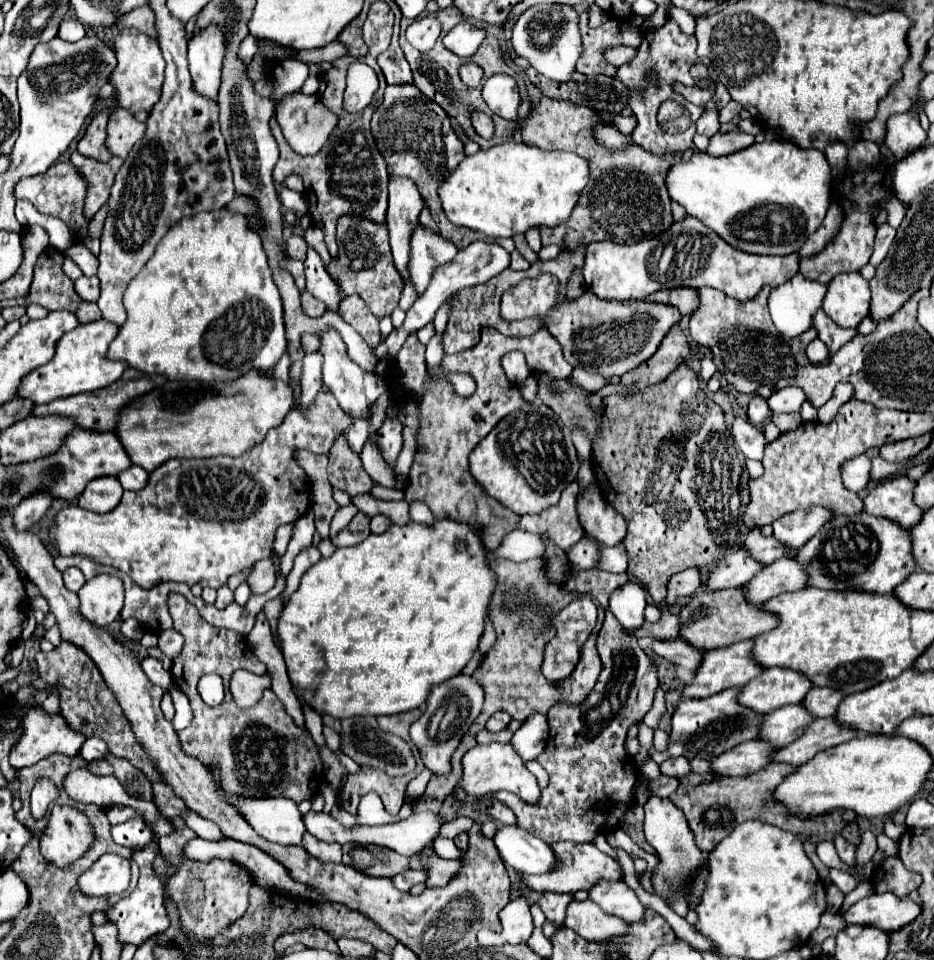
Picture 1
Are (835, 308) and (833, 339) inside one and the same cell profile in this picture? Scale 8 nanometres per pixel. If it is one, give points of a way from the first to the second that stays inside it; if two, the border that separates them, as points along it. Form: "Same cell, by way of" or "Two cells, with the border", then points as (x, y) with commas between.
Two cells, with the border (822, 308), (823, 311), (825, 311), (825, 313), (839, 327), (857, 328)

